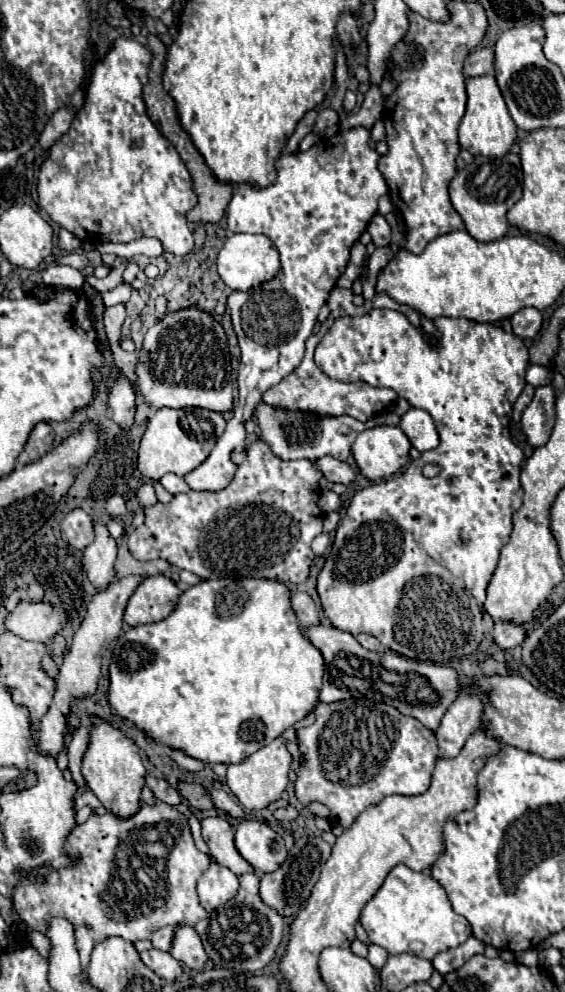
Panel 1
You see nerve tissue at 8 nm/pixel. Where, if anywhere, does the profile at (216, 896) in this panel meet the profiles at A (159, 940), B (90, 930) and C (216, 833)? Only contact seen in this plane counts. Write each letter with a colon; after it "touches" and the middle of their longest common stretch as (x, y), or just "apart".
A: apart
B: touches (197, 891)
C: touches (226, 867)

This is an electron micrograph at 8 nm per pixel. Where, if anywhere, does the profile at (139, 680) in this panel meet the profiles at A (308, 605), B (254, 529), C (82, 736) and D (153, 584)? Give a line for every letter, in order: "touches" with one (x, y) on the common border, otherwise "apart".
A: touches (294, 610)
B: touches (248, 577)
C: apart
D: touches (161, 619)

